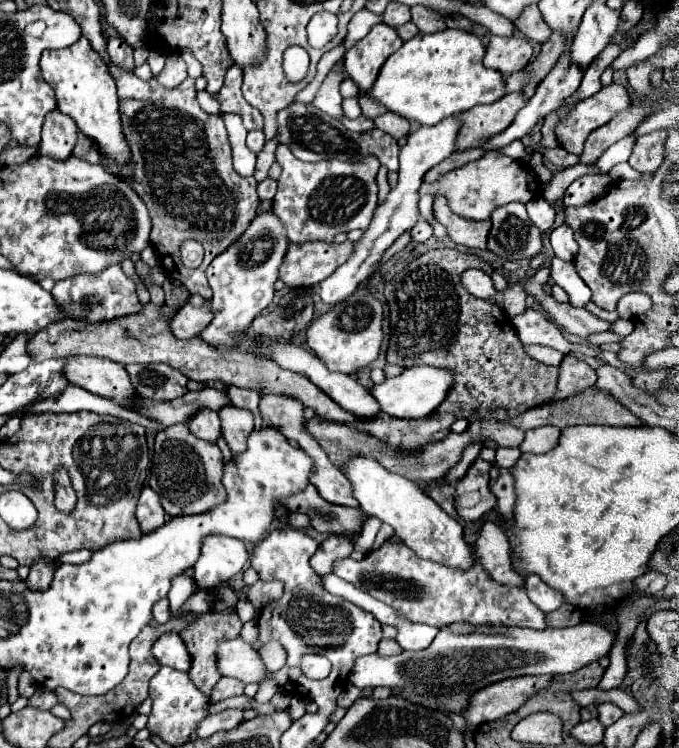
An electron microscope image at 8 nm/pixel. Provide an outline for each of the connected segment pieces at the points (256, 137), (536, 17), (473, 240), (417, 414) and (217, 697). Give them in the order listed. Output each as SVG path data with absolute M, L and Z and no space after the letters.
M251 130L249 136L247 136L247 146L249 146L253 152L261 152L265 141L265 136L261 136L261 130Z
M531 4L529 8L525 8L525 12L517 18L515 26L521 34L525 34L529 40L535 40L537 44L545 44L551 36L551 28L545 24L537 4Z
M435 196L435 218L447 228L447 236L461 246L487 250L487 234L491 228L491 222L475 222L475 220L463 220L457 214L451 212L447 206L447 200L443 196Z
M413 366L403 370L395 378L387 378L383 384L371 388L373 398L381 404L381 410L393 418L425 418L429 416L447 396L453 384L453 372L433 366Z
M221 678L215 688L213 688L213 694L211 694L211 704L217 704L225 698L231 698L231 696L241 696L243 694L243 684L241 682L235 682L233 678Z

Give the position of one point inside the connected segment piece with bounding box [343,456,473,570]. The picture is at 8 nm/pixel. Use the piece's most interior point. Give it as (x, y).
(417, 521)

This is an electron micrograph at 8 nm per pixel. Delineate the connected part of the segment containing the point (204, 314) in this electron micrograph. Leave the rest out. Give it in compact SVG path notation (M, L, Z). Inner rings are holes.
M205 302L203 306L193 306L193 304L185 304L175 318L171 320L171 332L175 334L175 338L183 338L189 340L193 336L197 336L213 318L211 310L209 310L209 302Z

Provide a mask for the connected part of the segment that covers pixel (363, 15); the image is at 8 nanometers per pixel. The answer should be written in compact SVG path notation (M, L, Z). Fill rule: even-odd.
M359 10L353 18L351 18L351 22L349 22L349 32L347 32L347 36L345 36L345 52L351 48L351 46L355 46L375 24L379 24L381 22L381 16L377 16L377 14L373 14L373 12L369 12L369 10Z

